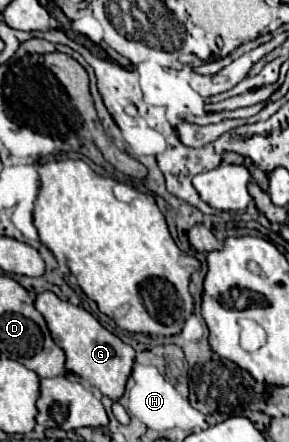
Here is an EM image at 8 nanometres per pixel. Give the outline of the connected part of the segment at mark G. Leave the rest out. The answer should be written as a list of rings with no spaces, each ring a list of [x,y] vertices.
[[[51,291],[39,293],[35,299],[35,307],[45,317],[53,341],[65,351],[67,371],[83,377],[85,381],[95,385],[103,395],[117,401],[125,393],[125,383],[135,363],[135,349],[123,343],[111,331],[107,331],[89,311],[85,311],[83,307],[71,305],[69,301],[59,299]]]

